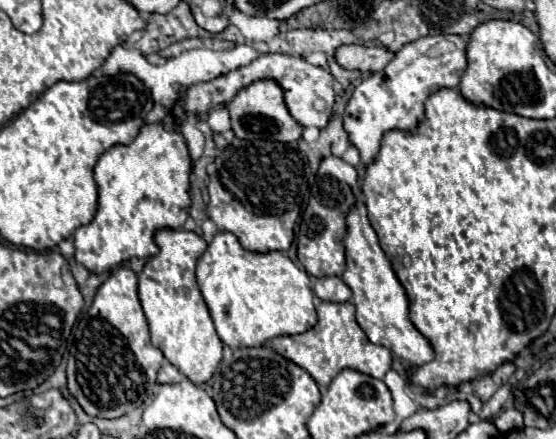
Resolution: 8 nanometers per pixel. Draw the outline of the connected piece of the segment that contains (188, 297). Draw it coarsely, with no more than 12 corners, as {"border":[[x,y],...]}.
{"border":[[161,228],[139,274],[151,342],[199,386],[223,356],[197,232]]}

